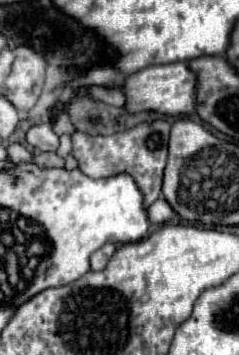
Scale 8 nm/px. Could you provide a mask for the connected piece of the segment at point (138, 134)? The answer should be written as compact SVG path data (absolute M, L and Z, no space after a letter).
M154 120L150 124L142 122L132 130L116 132L112 136L88 136L82 132L74 132L72 154L78 160L78 168L90 178L108 178L128 172L140 186L146 206L150 206L162 192L162 172L166 166L168 134L170 124L166 120Z

